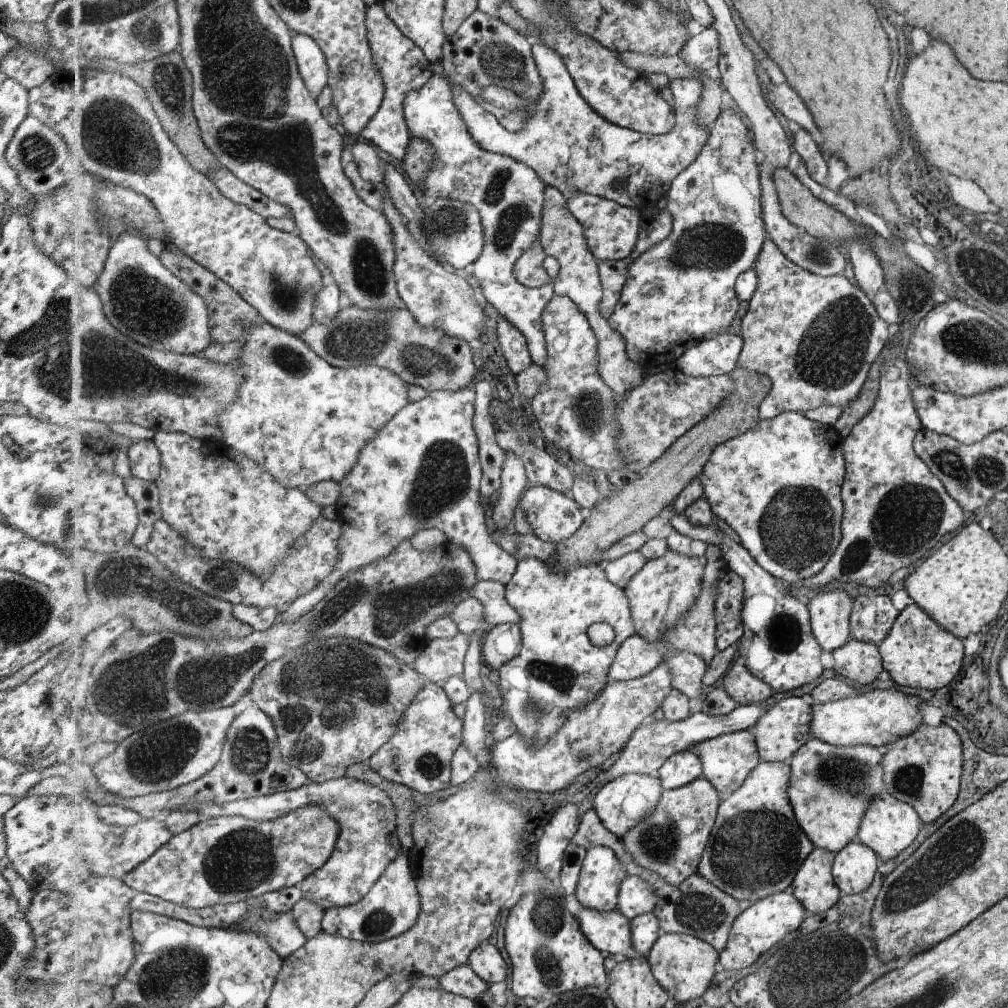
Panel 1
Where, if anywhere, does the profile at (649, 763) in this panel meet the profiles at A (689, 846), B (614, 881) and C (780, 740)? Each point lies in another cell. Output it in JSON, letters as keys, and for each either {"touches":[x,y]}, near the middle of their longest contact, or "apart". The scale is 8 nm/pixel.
{"A":"apart","B":"apart","C":{"touches":[760,718]}}

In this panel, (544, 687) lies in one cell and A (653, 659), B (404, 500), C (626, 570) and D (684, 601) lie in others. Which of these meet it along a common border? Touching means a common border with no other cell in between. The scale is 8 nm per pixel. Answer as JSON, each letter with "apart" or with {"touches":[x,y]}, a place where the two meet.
{"A":{"touches":[617,655]},"B":{"touches":[514,574]},"C":{"touches":[608,579]},"D":{"touches":[630,610]}}

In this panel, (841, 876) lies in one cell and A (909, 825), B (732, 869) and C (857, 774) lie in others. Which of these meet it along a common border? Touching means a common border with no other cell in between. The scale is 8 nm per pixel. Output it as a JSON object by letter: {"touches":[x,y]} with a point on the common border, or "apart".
{"A":{"touches":[868,847]},"B":"apart","C":{"touches":[846,846]}}

